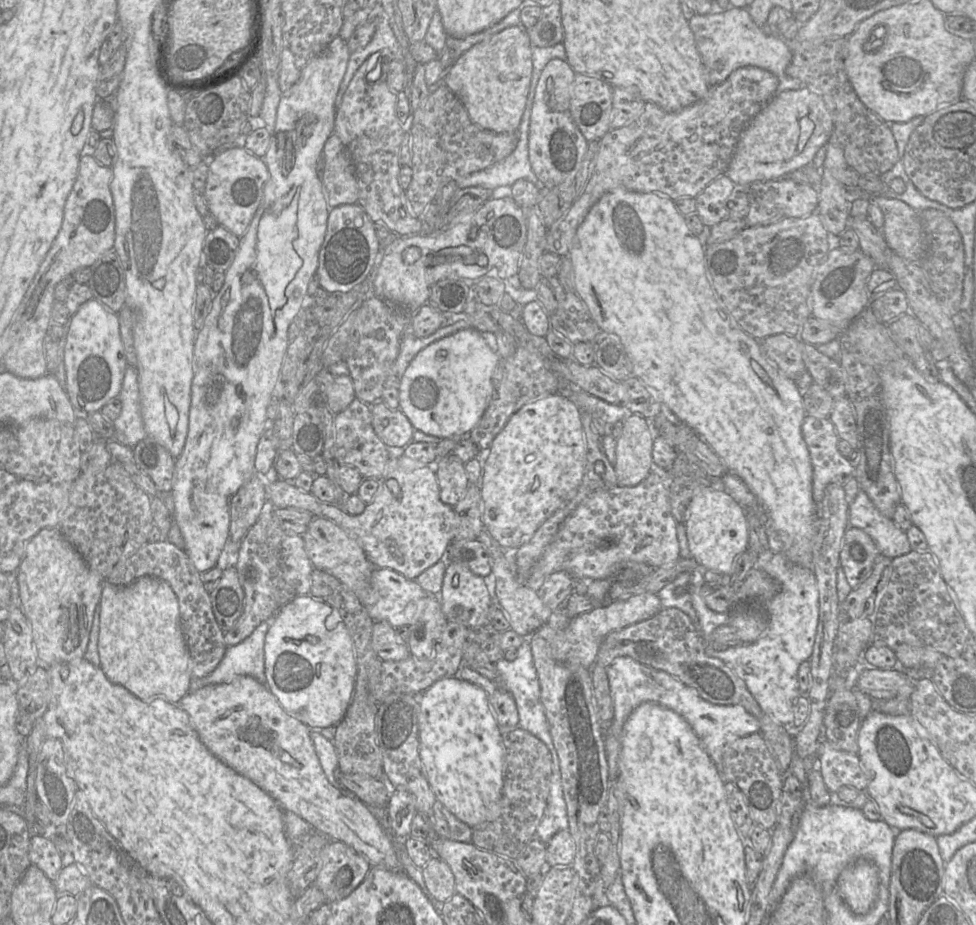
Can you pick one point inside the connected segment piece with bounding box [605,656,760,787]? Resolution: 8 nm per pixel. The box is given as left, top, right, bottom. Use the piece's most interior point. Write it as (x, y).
(631, 682)

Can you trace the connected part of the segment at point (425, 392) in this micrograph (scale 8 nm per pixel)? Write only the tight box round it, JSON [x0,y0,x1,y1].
[400,328,501,438]

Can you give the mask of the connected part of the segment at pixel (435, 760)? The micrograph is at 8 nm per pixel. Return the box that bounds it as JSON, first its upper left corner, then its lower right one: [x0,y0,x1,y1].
[419,675,503,828]

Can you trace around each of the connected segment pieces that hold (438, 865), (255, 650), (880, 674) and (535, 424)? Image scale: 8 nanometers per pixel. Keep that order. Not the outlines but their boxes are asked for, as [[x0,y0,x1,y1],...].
[[421,857,456,903],[189,617,274,692],[856,667,915,700],[480,393,586,553]]

